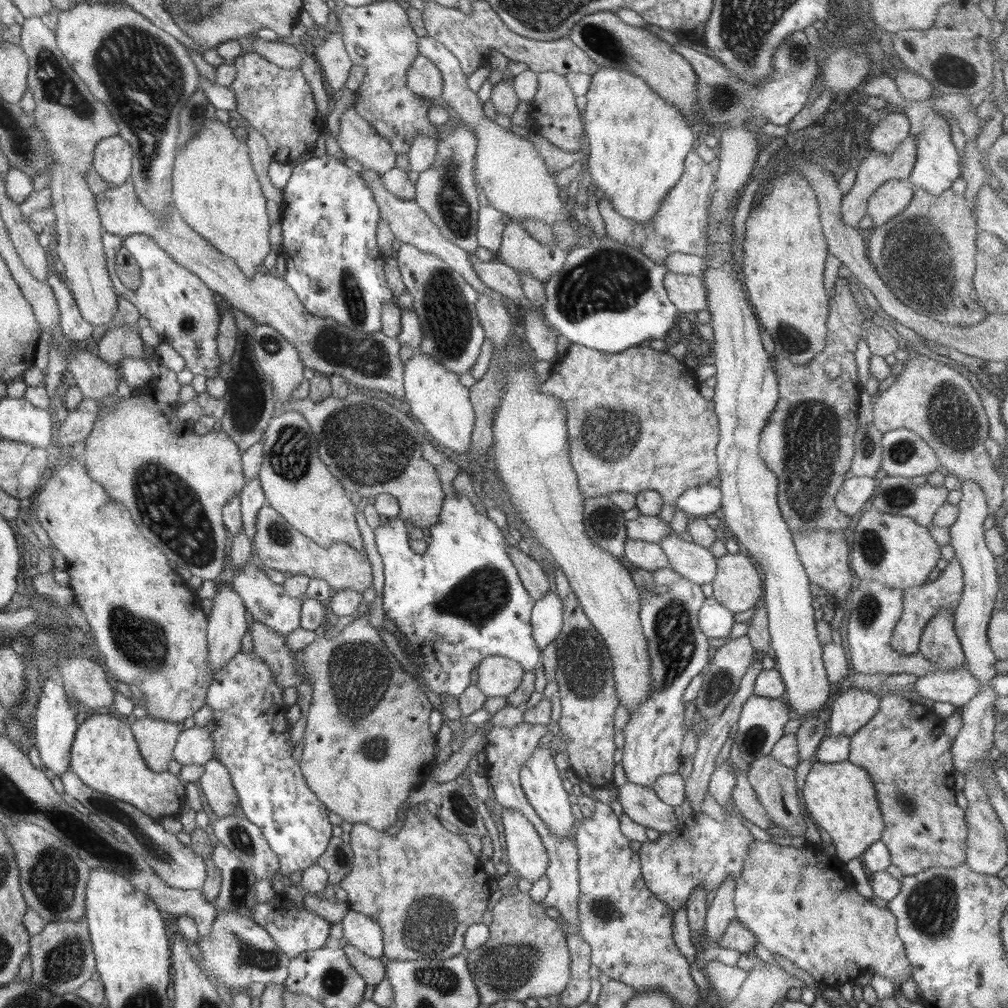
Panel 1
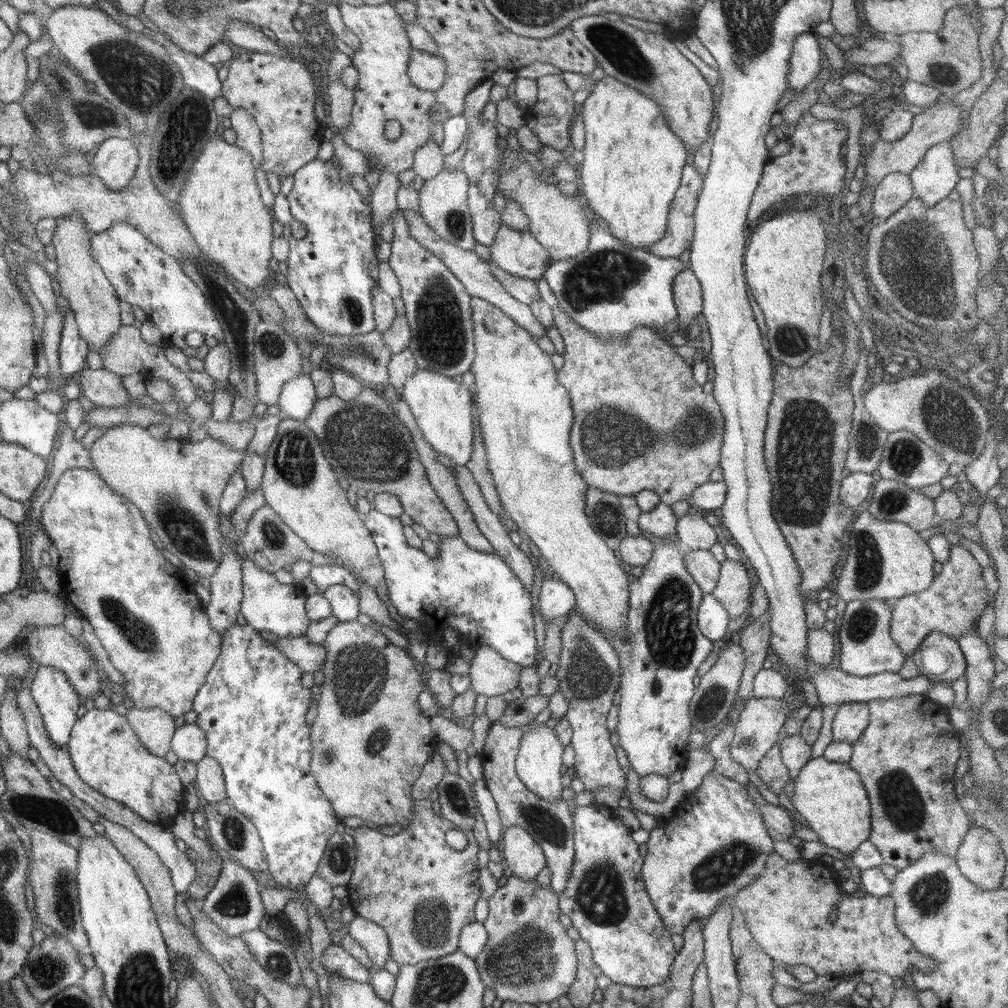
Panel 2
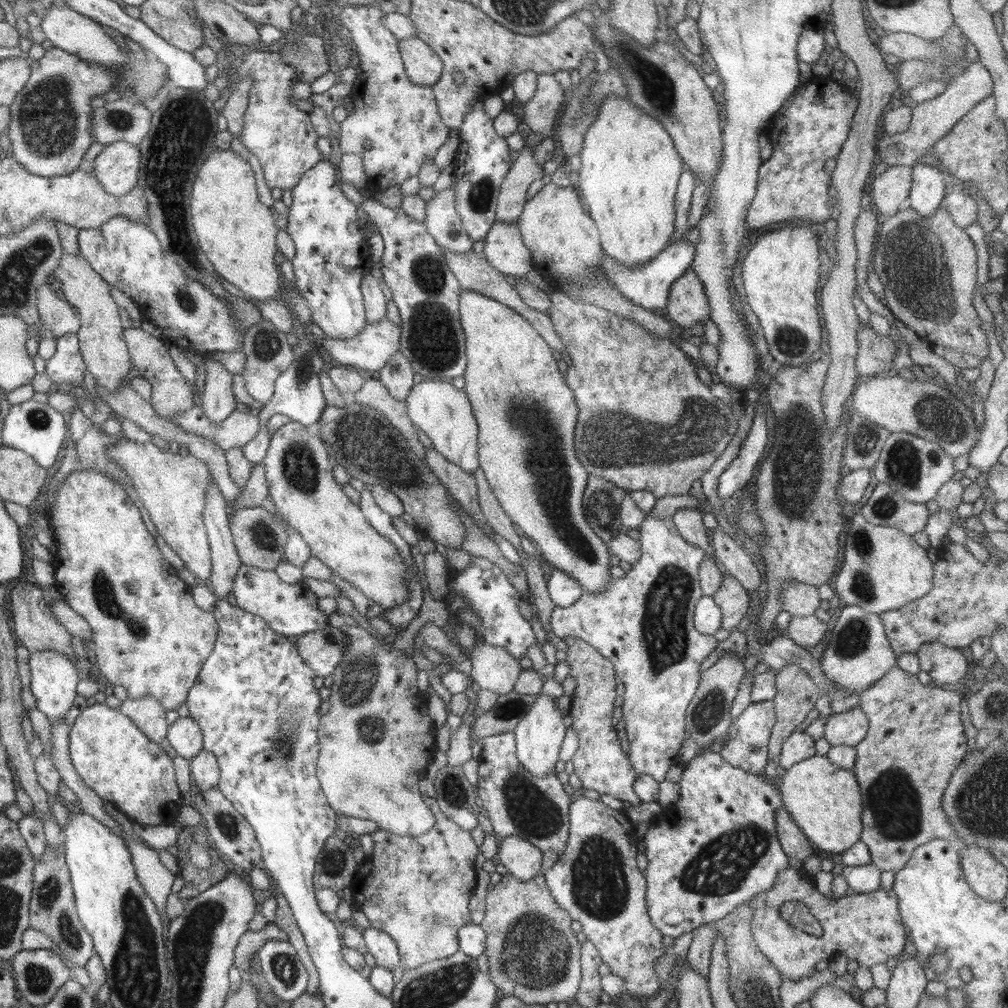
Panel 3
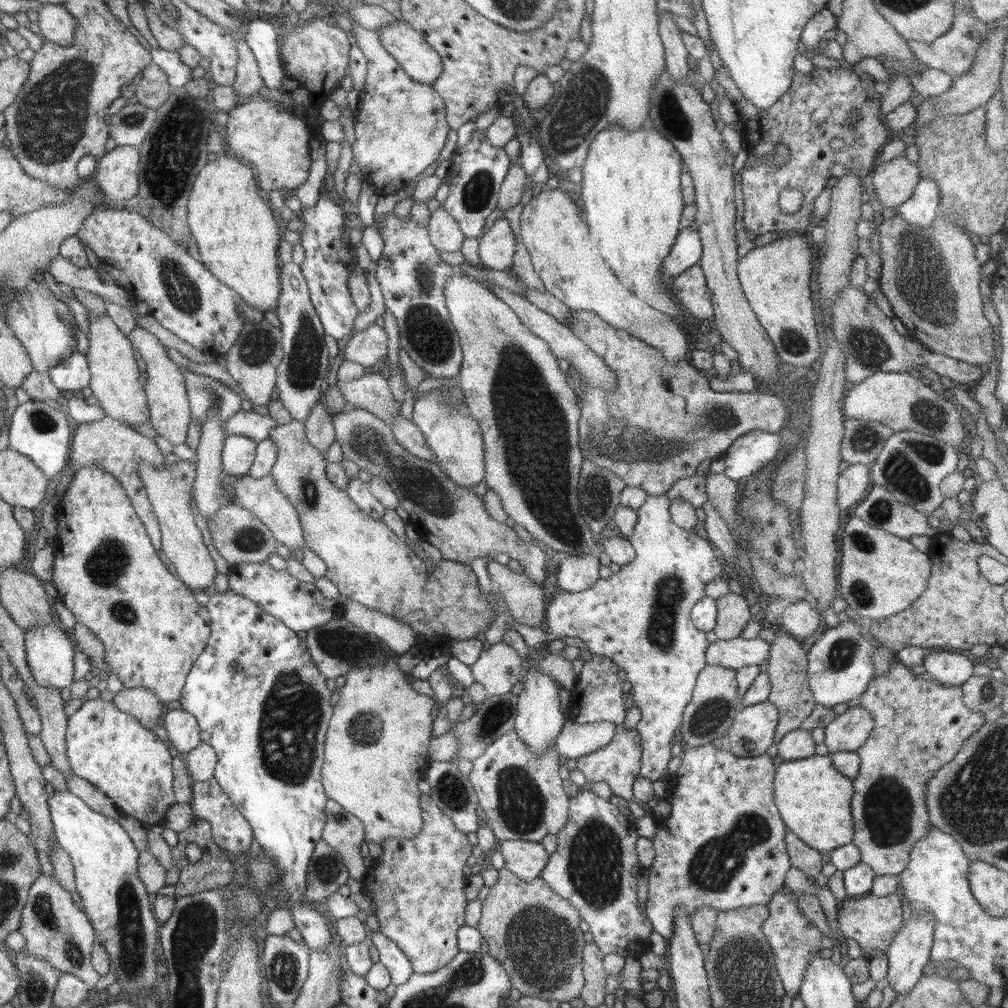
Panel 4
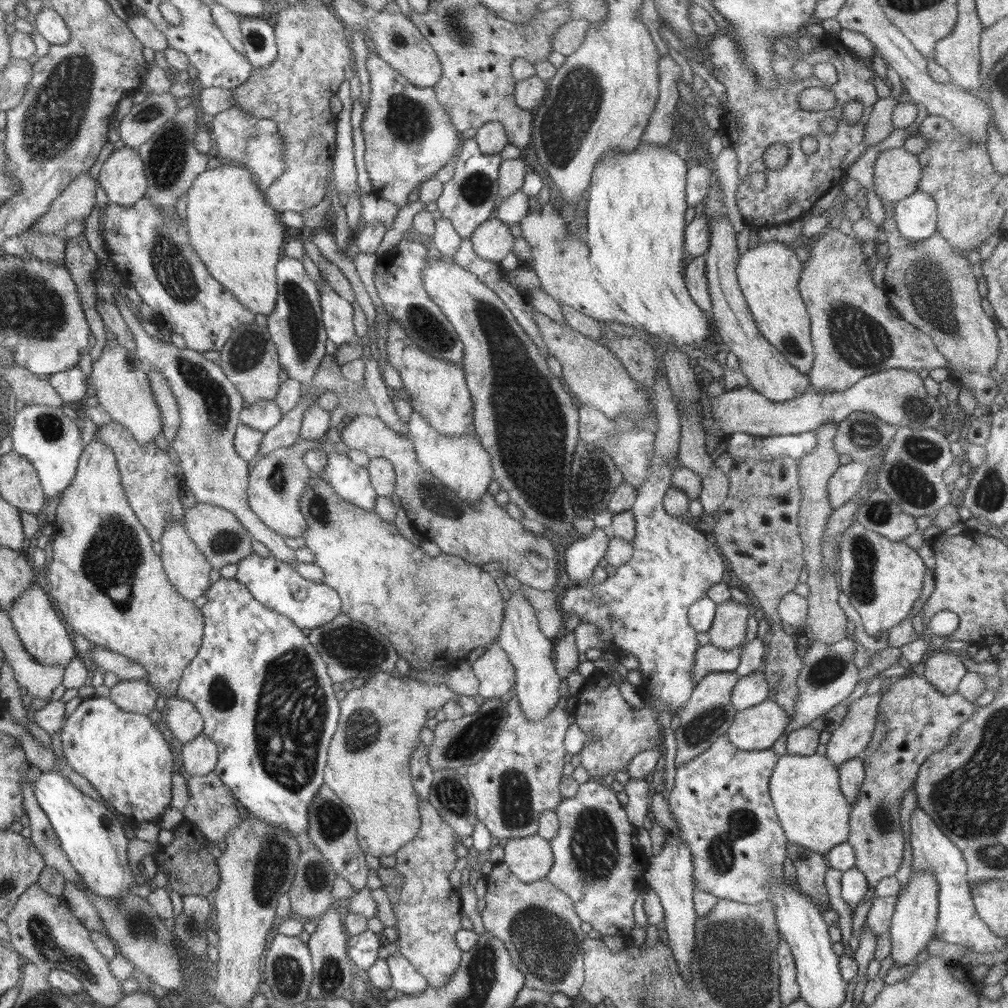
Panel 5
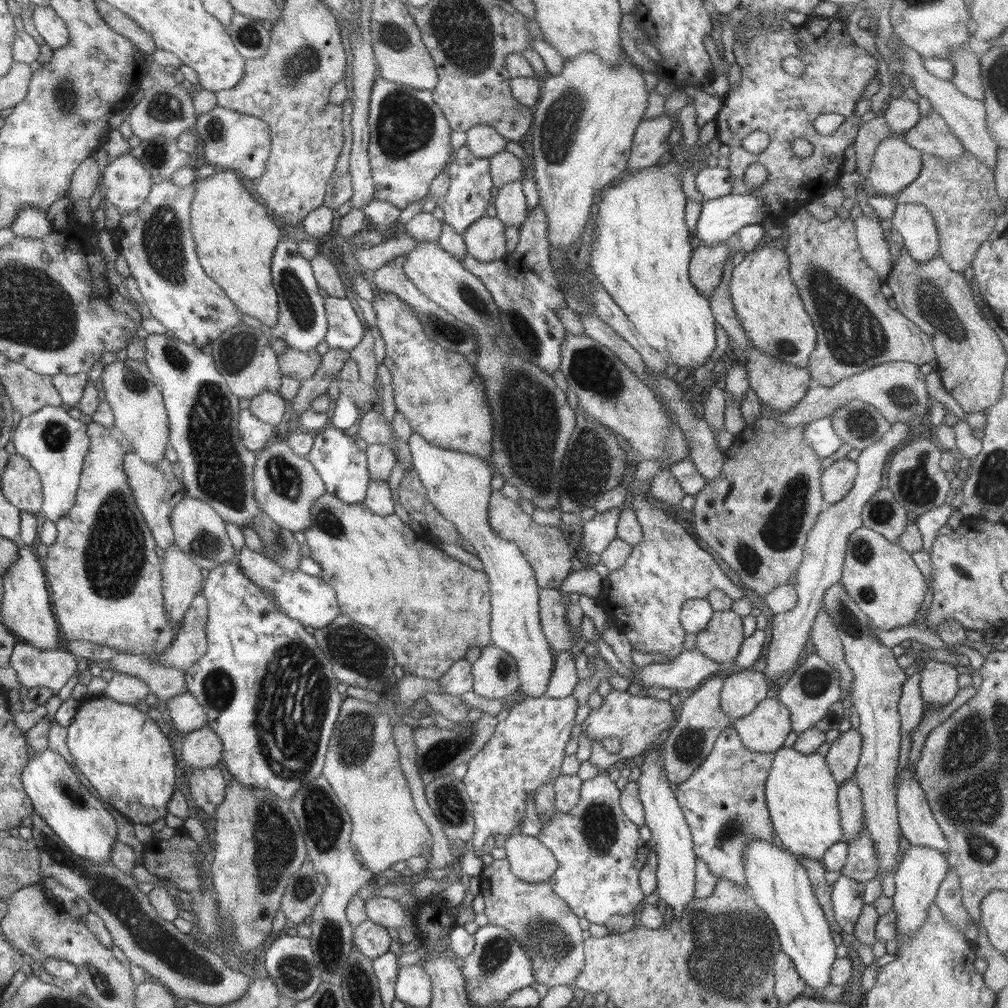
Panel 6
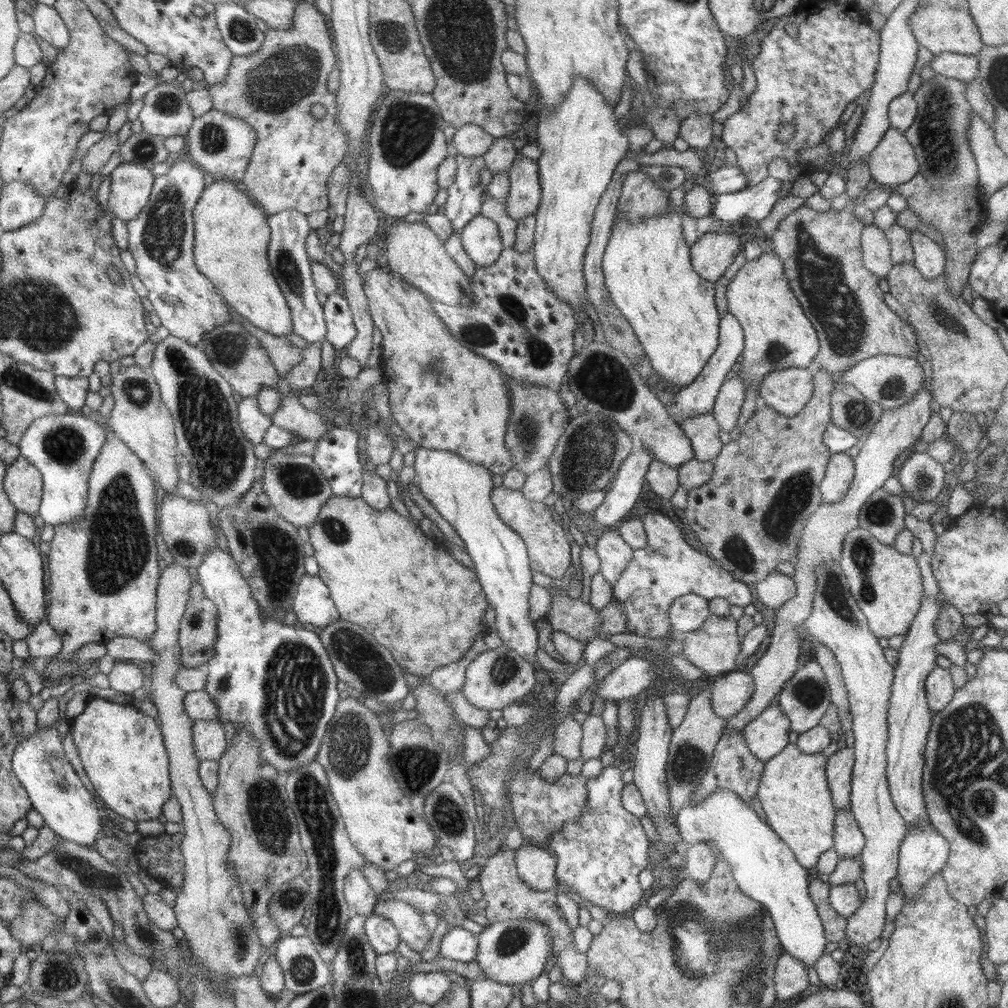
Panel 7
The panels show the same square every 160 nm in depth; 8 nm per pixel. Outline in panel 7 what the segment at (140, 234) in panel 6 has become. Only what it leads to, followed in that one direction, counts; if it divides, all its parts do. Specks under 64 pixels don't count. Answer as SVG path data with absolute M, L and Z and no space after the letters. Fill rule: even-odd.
M185 153L171 157L170 162L172 169L165 175L155 177L149 201L142 207L135 219L127 222L128 233L130 233L127 250L137 261L137 276L148 289L148 300L152 303L154 312L159 316L161 325L168 328L170 335L177 336L188 344L198 346L199 342L203 340L202 336L206 336L217 326L232 322L229 312L231 307L212 284L212 281L198 270L193 257L195 236L193 210L206 186L205 172L189 160ZM164 296L176 298L178 302L170 304L164 300Z

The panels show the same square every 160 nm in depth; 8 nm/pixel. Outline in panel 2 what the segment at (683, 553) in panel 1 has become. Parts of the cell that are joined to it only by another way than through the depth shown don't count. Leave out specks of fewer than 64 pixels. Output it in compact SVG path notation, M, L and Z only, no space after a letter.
M684 548L683 554L686 571L692 575L704 593L713 594L713 590L720 578L721 564L710 551Z

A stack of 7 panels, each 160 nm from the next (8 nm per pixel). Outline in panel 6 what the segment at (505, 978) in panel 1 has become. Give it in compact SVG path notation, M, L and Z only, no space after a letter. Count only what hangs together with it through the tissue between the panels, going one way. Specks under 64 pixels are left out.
M507 858L494 859L488 867L484 867L480 878L479 894L484 897L484 915L488 917L488 924L502 926L522 945L522 949L530 955L536 983L546 985L548 989L554 986L572 987L585 967L585 939L579 918L570 910L568 903L552 890L548 882L520 880L510 870Z

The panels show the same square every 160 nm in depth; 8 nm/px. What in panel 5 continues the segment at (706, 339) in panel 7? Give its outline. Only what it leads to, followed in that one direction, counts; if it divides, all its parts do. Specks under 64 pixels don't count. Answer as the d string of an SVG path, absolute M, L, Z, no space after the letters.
M640 143L638 146L631 150L629 153L612 153L603 159L600 159L594 167L591 174L590 186L586 190L586 197L584 200L584 207L582 208L584 216L586 216L586 224L588 224L588 238L586 244L589 248L589 262L594 270L595 277L599 283L608 291L608 294L620 305L622 310L625 310L636 322L639 322L650 334L658 341L664 341L677 347L682 344L696 344L696 346L704 347L704 342L708 338L710 330L708 323L708 314L706 314L694 301L688 292L685 283L685 264L687 257L683 251L685 227L685 212L689 207L686 202L685 186L687 175L686 163L681 157L676 155L674 150L667 147L651 145L650 143Z

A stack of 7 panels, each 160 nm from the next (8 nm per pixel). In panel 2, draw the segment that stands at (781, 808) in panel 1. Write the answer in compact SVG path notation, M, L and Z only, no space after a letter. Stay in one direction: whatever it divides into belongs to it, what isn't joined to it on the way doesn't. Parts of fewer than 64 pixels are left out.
M779 742L760 759L755 773L761 778L761 782L766 783L777 795L784 791L789 779L789 770L783 763Z

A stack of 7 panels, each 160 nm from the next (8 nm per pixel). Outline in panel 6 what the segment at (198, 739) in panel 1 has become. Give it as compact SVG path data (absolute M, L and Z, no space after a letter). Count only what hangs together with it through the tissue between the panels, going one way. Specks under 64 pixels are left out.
M186 692L169 698L163 703L180 736L206 726L207 715L198 701Z

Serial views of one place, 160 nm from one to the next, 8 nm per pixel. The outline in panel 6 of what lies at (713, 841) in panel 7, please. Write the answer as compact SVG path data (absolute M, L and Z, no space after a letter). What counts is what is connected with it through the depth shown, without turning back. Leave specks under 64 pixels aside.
M749 840L747 848L743 852L743 861L750 896L756 901L758 908L764 911L772 922L781 946L781 952L792 960L798 975L808 987L806 994L813 997L810 991L817 992L818 989L830 985L830 969L832 969L837 958L837 947L833 942L830 926L826 922L814 894L806 869L798 862L796 855L787 849L780 849L777 845L770 844L767 840Z

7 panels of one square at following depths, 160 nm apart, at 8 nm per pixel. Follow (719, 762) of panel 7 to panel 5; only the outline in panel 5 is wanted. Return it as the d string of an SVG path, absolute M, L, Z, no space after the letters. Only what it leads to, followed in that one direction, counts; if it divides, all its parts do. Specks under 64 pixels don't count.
M724 733L701 755L676 767L668 804L679 836L685 840L692 855L693 881L698 890L746 905L770 900L769 876L783 878L782 864L786 860L788 841L769 793L769 780L778 759L772 748L740 750Z

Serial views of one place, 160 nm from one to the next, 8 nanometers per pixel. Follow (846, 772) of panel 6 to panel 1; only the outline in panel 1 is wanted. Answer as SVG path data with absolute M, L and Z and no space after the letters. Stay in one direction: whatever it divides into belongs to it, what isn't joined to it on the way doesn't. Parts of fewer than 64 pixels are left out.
M846 688L832 704L828 733L851 737L878 711L881 697L862 689Z

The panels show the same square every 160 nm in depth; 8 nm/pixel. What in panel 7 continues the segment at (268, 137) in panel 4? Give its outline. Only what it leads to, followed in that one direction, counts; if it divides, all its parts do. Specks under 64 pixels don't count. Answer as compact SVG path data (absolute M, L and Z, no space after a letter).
M209 110L193 120L190 130L185 135L185 155L205 173L215 178L230 179L240 183L250 162L256 141L256 131L241 118L233 117L224 111Z

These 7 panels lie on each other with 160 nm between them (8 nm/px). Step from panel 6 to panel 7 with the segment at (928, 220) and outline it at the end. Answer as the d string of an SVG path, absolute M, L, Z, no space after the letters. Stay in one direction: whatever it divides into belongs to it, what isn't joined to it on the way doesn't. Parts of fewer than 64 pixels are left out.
M919 231L910 233L913 248L913 265L924 278L932 280L945 272L945 252L943 248Z

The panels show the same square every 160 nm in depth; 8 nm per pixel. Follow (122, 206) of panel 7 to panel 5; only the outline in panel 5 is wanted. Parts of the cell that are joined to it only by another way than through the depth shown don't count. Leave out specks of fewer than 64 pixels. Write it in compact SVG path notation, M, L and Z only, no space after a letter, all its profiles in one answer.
M126 146L115 149L101 165L97 183L105 190L110 202L122 206L130 206L138 202L145 196L147 189L144 163L139 152Z

